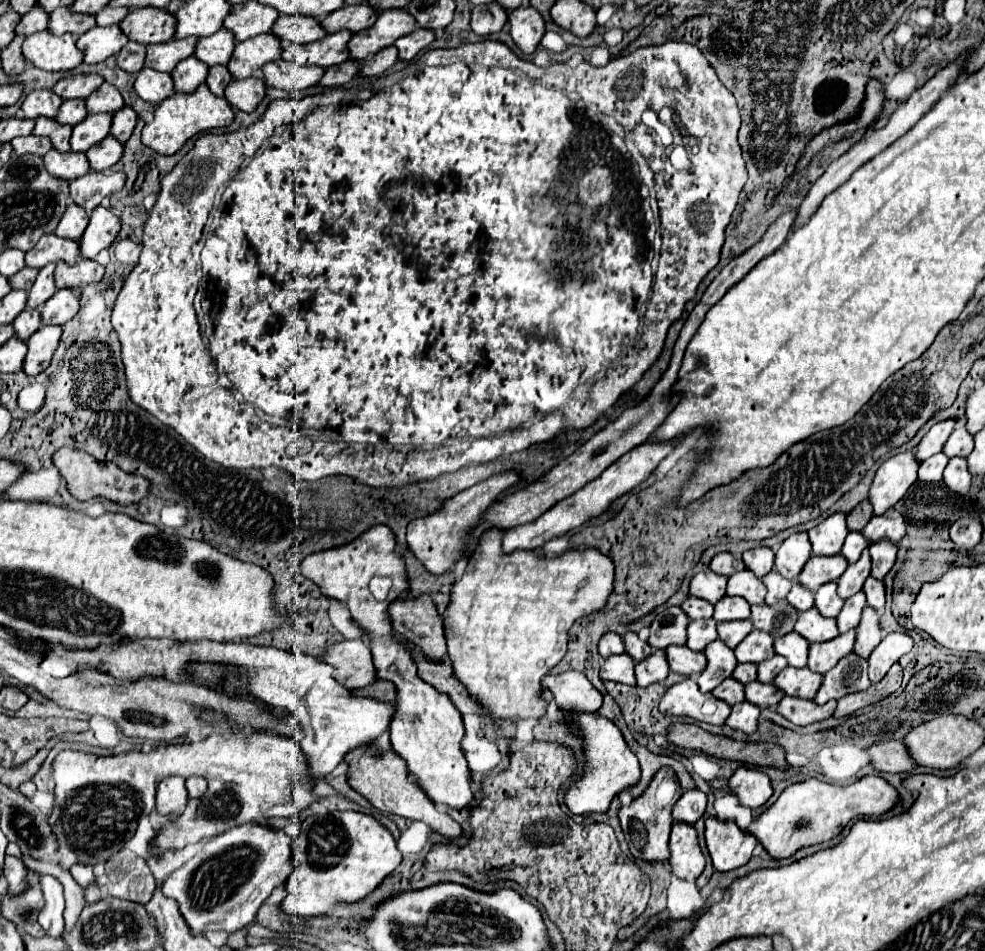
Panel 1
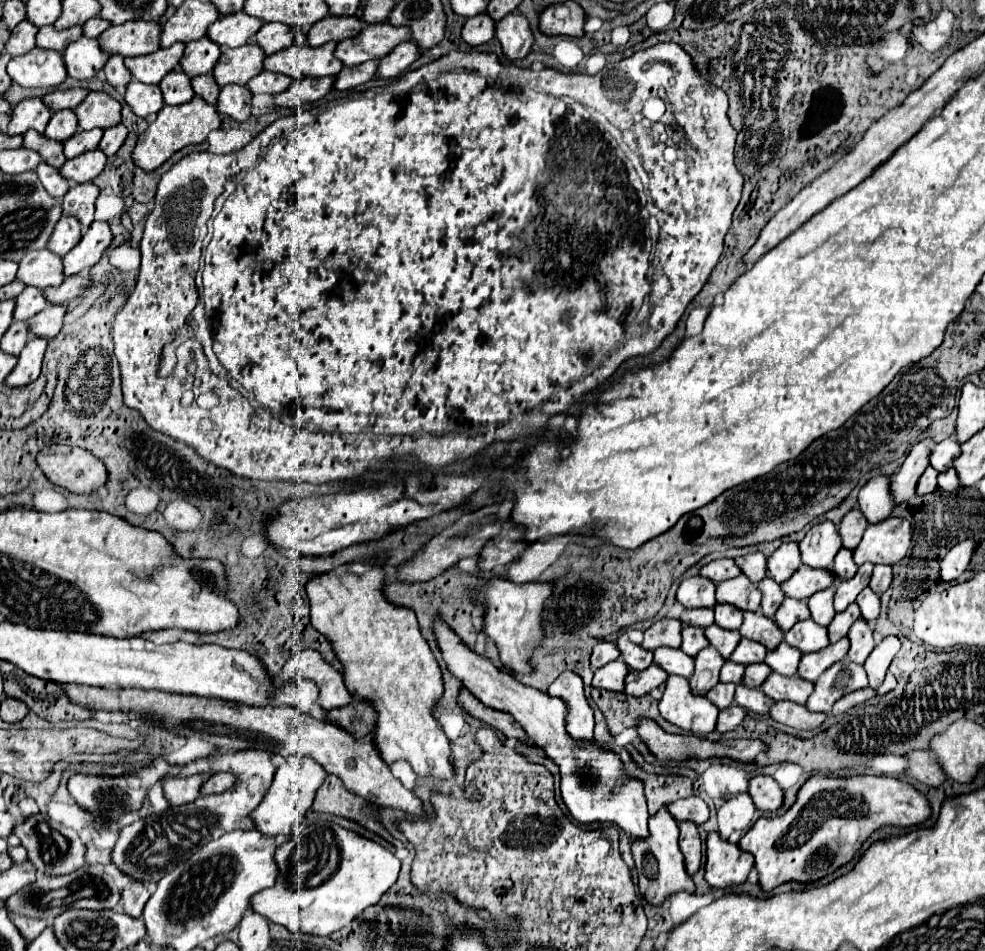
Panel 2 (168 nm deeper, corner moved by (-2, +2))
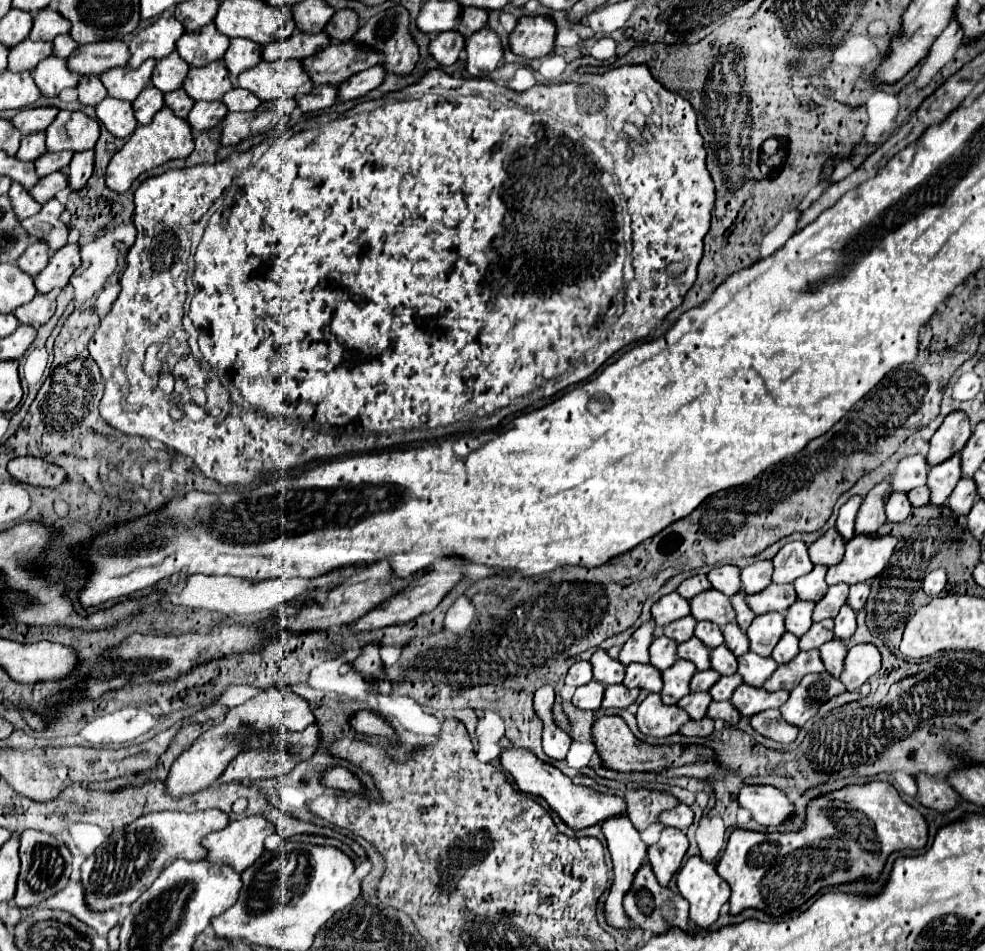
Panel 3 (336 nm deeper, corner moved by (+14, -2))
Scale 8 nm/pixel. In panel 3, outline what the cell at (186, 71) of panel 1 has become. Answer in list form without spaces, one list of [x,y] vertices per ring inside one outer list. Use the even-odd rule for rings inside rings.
[[[154,85],[144,87],[144,91],[134,99],[134,113],[140,125],[152,121],[152,117],[164,107],[164,95]]]

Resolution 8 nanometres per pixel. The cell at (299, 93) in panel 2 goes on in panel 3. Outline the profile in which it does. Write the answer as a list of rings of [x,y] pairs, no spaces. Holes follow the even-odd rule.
[[[262,107],[256,111],[248,111],[248,113],[228,113],[224,123],[222,123],[222,143],[224,145],[234,145],[240,139],[250,135],[250,125],[252,121],[262,113]]]

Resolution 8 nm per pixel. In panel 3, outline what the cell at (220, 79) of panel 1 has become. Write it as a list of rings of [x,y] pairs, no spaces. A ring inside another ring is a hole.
[[[182,87],[166,93],[164,101],[166,101],[166,107],[170,107],[178,117],[188,117],[188,113],[192,111],[192,105],[194,105],[192,97],[188,97]]]

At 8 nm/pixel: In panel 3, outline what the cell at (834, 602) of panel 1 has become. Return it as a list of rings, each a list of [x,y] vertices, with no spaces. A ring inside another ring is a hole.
[[[796,601],[786,611],[786,631],[794,633],[796,637],[802,637],[812,627],[812,601]]]

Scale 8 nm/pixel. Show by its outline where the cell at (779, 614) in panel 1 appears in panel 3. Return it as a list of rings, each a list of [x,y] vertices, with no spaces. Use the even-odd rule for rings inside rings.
[[[736,621],[728,623],[722,627],[722,633],[724,633],[724,643],[728,645],[728,649],[740,657],[744,653],[750,651],[750,645],[748,645],[748,635],[740,629],[740,625],[736,625]]]

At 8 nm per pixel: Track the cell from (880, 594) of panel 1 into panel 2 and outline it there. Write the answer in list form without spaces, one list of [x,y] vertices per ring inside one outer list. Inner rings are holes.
[[[866,587],[864,591],[860,591],[860,595],[856,597],[856,603],[860,607],[860,617],[866,623],[874,623],[878,613],[880,613],[880,597],[876,593],[872,593],[870,587]]]

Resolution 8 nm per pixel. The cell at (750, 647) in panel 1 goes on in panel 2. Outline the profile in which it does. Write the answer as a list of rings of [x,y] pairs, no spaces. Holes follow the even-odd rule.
[[[740,639],[738,647],[732,653],[732,661],[740,663],[740,665],[752,665],[752,663],[762,663],[764,661],[764,645],[756,645],[756,641],[748,641],[748,639]]]

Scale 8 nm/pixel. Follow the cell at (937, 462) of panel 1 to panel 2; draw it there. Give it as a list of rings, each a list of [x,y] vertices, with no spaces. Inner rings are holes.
[[[928,467],[928,469],[922,473],[920,481],[918,481],[916,495],[928,495],[928,493],[936,491],[936,477],[938,477],[938,473],[936,473],[932,467]]]

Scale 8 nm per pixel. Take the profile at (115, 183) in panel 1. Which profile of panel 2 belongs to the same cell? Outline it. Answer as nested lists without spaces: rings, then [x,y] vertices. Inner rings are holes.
[[[74,185],[68,189],[68,193],[62,197],[62,215],[76,217],[82,225],[82,231],[86,233],[90,223],[94,221],[94,201],[98,197],[96,185]]]

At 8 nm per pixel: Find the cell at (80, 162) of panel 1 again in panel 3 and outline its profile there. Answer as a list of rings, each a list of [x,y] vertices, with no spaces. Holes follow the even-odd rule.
[[[12,183],[8,197],[12,201],[12,207],[14,207],[18,219],[26,219],[26,217],[30,217],[30,215],[34,215],[36,211],[42,209],[42,205],[38,201],[32,201],[32,195],[30,195],[28,189],[24,189],[24,185]]]

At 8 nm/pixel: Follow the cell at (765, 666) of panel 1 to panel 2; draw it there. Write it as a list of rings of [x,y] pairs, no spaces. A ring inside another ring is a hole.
[[[756,663],[756,665],[748,665],[746,671],[744,671],[744,677],[742,677],[742,685],[746,687],[760,687],[766,677],[772,673],[772,669],[768,669],[768,665],[764,663]]]

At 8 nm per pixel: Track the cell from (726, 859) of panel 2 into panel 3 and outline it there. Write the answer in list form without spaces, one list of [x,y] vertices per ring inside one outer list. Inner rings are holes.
[[[694,855],[678,873],[678,891],[690,903],[690,917],[702,929],[718,919],[722,905],[730,897],[730,885],[718,875],[716,865],[708,865]]]

